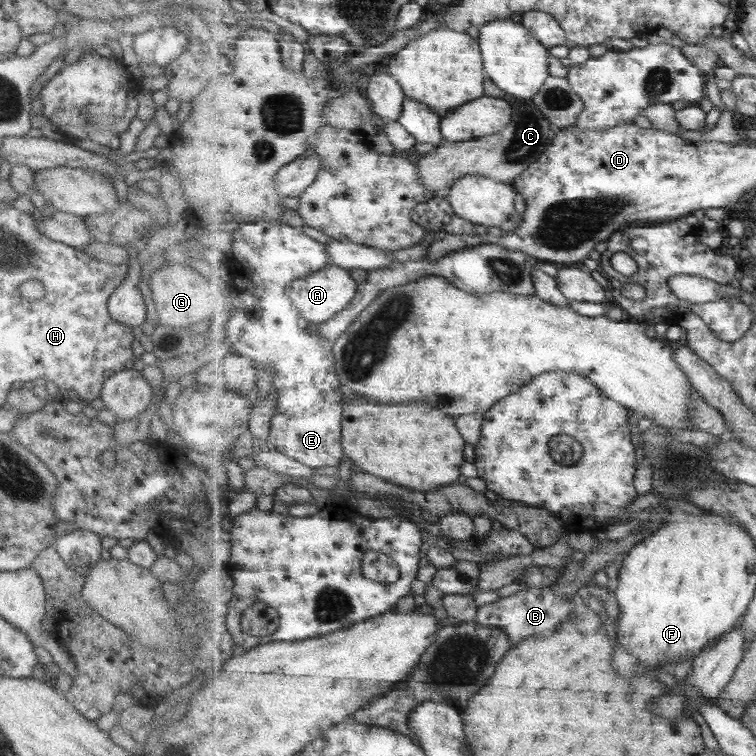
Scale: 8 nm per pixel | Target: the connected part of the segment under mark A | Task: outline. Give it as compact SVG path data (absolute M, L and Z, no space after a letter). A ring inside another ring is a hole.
M334 264L294 281L288 287L288 295L300 308L304 318L320 325L346 310L358 295L358 289L360 289L360 284L352 276L352 272Z

